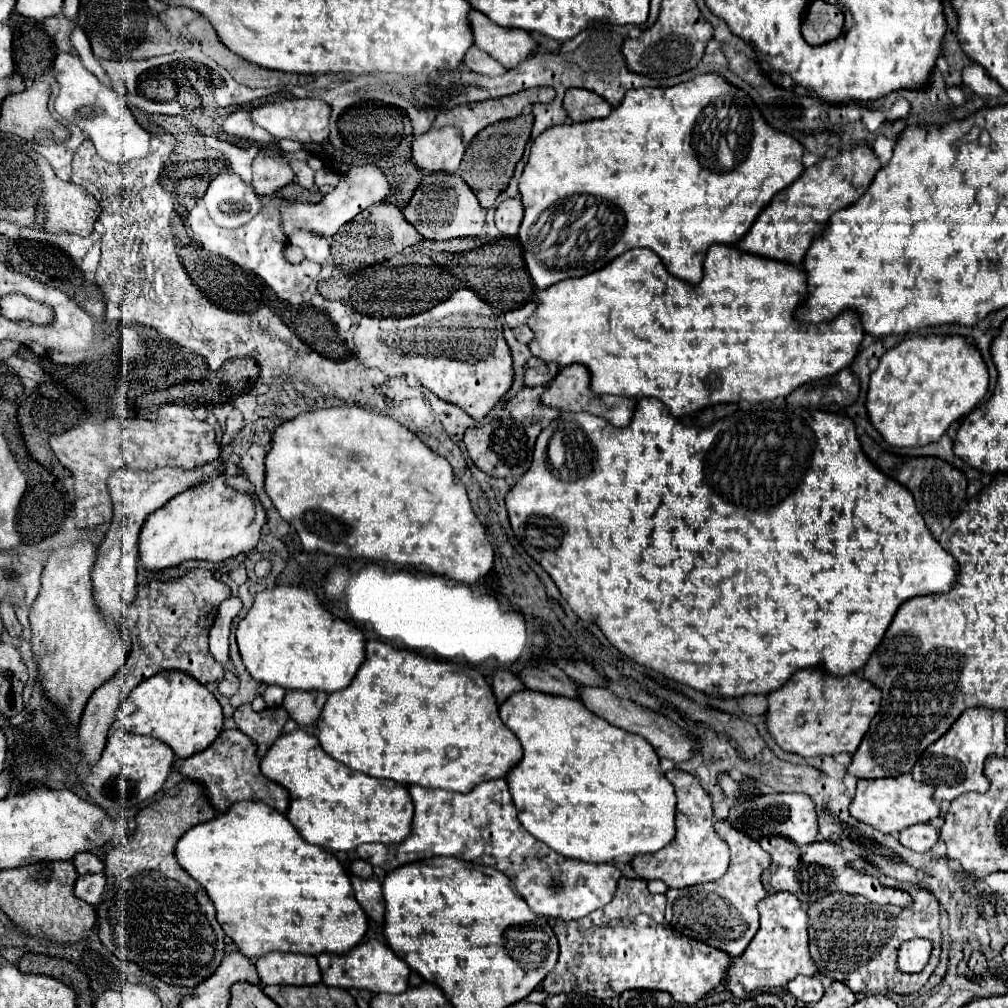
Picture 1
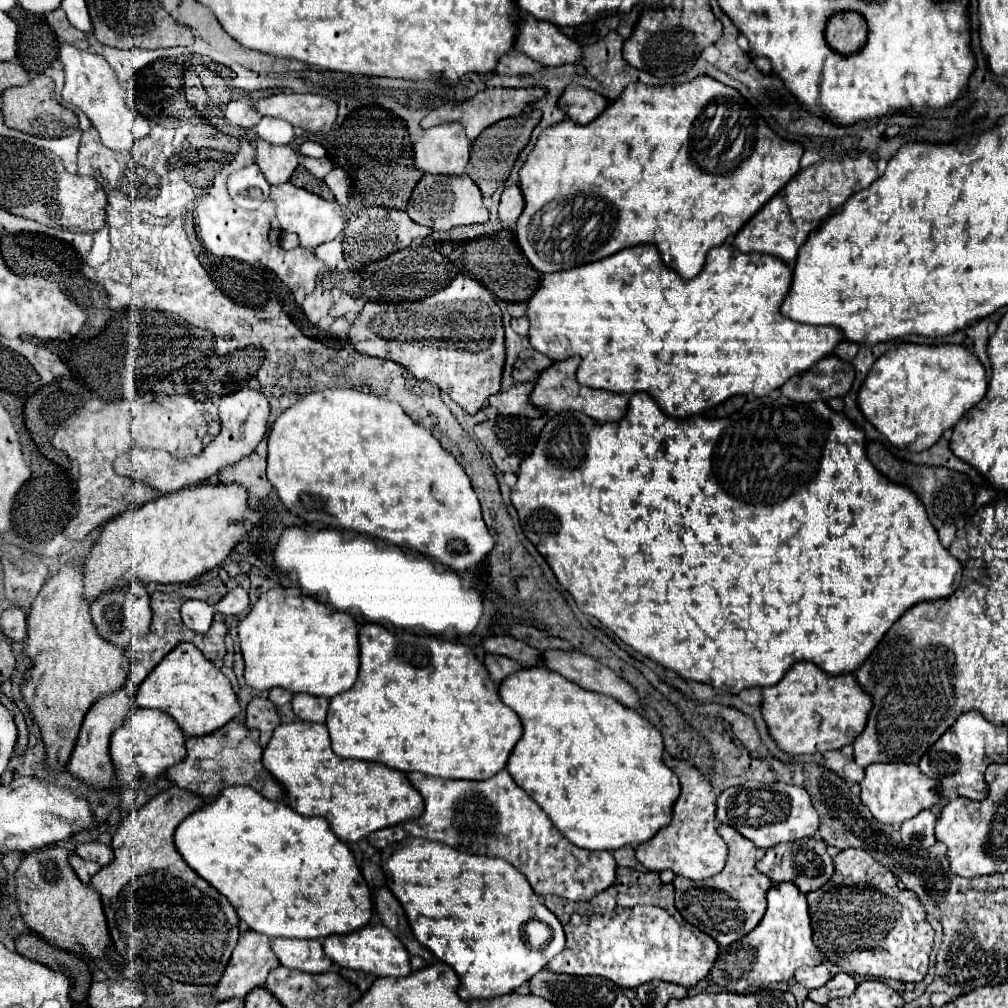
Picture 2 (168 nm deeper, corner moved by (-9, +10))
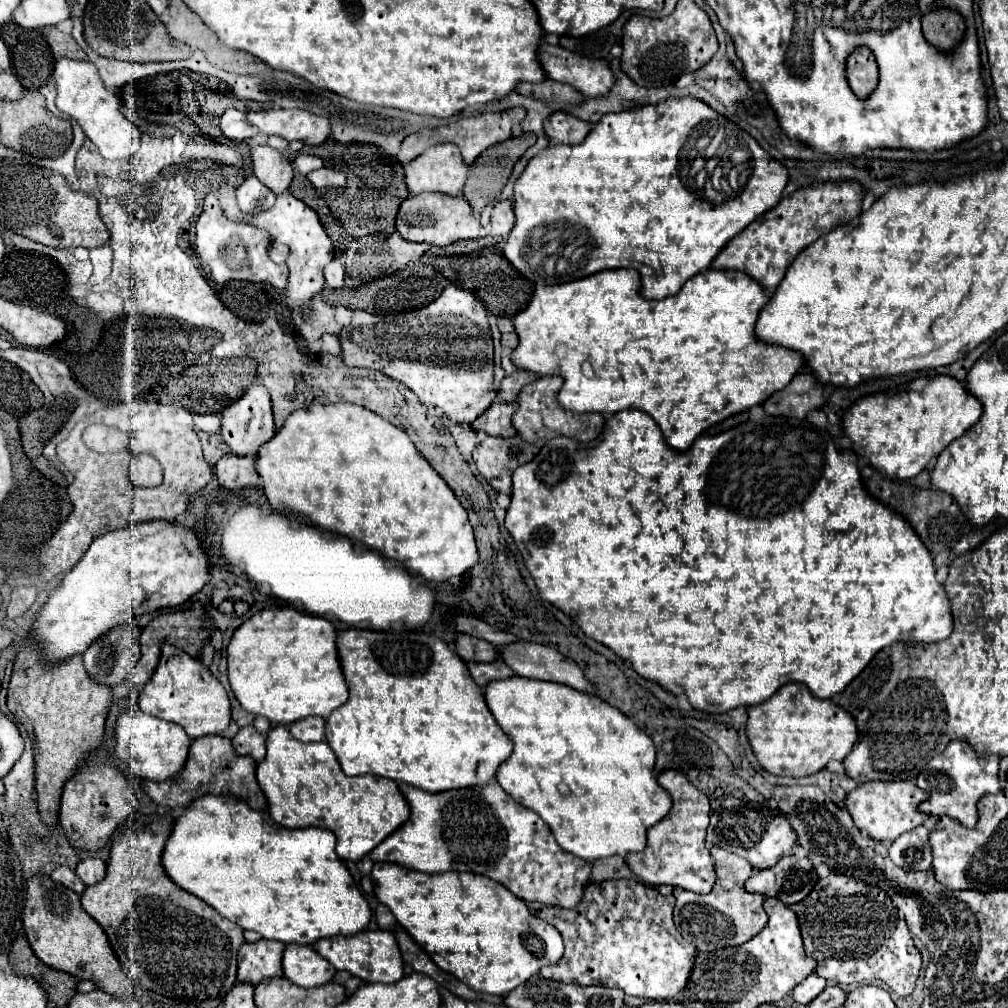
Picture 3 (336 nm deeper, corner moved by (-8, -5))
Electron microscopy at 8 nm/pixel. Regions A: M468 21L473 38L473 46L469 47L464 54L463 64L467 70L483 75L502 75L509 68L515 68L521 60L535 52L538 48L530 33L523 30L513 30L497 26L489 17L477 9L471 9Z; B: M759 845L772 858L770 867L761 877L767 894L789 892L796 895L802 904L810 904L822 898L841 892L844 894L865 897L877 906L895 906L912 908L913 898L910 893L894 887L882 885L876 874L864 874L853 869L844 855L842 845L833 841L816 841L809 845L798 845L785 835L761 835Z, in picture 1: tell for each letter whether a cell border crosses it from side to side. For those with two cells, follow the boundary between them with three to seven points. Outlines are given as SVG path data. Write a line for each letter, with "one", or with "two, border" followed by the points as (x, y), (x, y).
A: two, border (473, 46), (477, 46), (487, 52), (507, 69)
B: one

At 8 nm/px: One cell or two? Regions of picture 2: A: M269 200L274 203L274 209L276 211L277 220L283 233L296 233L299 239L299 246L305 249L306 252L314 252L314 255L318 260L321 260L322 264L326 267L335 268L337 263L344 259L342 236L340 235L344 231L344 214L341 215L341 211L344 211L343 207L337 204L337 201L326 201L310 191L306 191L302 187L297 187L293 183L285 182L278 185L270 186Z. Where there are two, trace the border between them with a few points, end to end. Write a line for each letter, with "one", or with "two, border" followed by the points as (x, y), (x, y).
A: two, border (340, 235), (319, 244), (314, 251)

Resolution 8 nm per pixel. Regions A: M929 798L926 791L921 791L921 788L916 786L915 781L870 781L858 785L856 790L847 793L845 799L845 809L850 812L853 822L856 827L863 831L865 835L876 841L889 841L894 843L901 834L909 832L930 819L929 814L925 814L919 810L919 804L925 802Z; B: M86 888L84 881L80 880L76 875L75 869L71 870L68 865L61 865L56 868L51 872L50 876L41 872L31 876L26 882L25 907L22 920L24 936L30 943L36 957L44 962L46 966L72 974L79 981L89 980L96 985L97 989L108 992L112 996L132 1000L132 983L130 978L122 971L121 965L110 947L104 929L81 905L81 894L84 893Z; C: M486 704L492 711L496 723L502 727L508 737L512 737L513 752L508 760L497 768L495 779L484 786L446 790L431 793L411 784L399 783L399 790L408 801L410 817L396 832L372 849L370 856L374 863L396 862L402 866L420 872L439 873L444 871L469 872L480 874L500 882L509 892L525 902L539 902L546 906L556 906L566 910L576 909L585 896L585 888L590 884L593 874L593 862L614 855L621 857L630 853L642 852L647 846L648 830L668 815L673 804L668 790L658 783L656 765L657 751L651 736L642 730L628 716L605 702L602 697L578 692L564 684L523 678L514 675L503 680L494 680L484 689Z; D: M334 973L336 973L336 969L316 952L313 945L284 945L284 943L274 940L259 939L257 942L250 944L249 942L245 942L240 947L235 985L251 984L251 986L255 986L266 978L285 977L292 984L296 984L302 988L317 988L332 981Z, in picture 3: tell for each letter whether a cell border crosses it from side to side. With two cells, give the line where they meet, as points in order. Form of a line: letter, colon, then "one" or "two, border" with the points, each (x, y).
A: one
B: two, border (50, 876), (65, 885), (80, 895)
C: two, border (494, 780), (518, 803), (531, 809), (549, 827), (555, 841), (564, 850), (592, 863)
D: two, border (285, 945), (281, 955), (281, 967), (284, 976)

